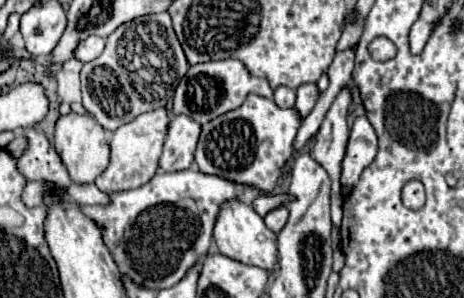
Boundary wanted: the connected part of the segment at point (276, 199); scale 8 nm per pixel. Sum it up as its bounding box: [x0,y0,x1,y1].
[252,192,294,216]

